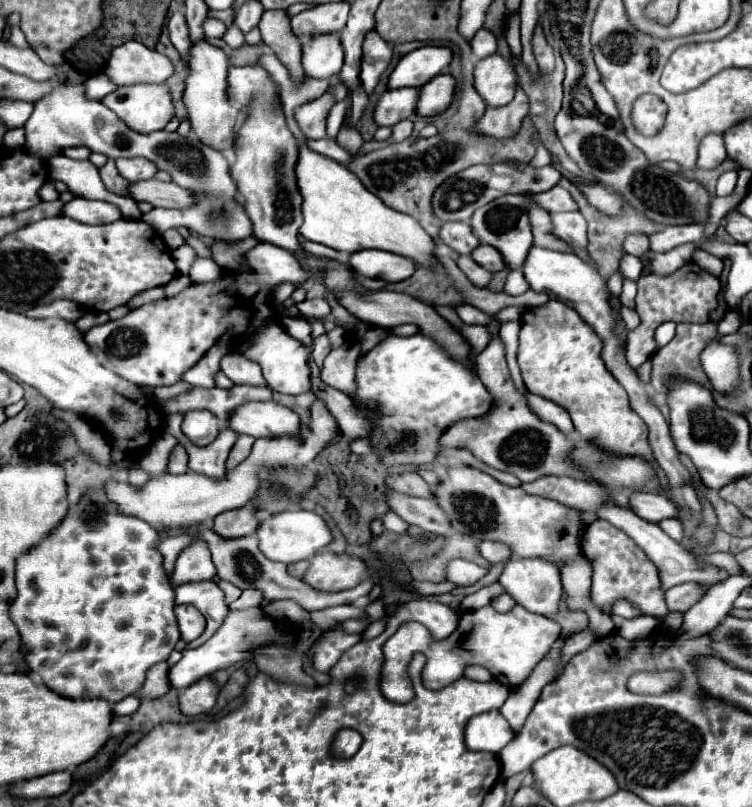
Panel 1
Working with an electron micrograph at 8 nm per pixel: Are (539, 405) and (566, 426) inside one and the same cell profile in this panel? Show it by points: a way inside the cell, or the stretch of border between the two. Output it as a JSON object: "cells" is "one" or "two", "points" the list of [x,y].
{"cells":"one","points":[[553,414]]}

